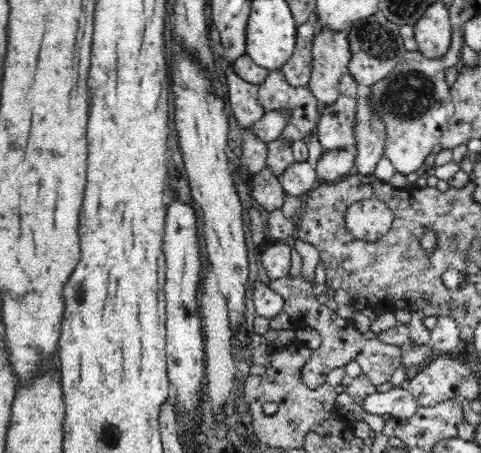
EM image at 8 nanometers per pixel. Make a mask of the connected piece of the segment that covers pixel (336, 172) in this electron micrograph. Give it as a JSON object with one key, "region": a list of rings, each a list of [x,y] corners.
{"region":[[[342,149],[324,151],[315,168],[321,183],[334,182],[352,174],[355,168],[355,153]]]}

